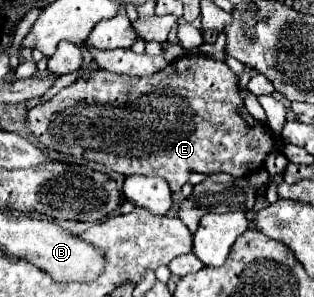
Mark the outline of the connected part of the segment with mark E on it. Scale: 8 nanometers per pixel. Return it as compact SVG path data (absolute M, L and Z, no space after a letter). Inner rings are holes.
M186 55L174 63L170 63L166 69L154 73L154 75L148 75L148 77L124 77L124 75L116 75L116 73L110 73L110 71L102 71L102 69L96 69L92 73L90 79L78 79L74 81L70 87L62 89L58 95L54 95L50 101L46 103L38 103L34 109L28 111L28 117L26 117L26 127L28 131L48 149L54 149L58 153L66 153L66 155L72 155L76 159L86 159L86 161L94 161L94 163L102 163L104 167L116 171L116 173L122 173L122 175L152 175L152 177L162 177L168 185L170 185L170 191L172 193L180 193L182 185L188 183L190 179L190 171L194 173L218 173L218 171L224 171L224 173L230 173L234 177L246 177L254 171L258 171L266 159L266 155L274 149L274 139L270 137L270 129L266 123L262 121L256 121L244 107L244 101L238 93L238 83L234 79L234 73L232 69L226 65L226 63L220 63L220 61L214 61L212 57L204 57L204 55Z

